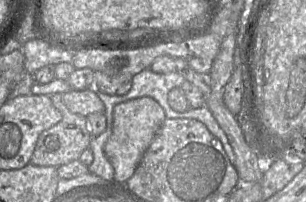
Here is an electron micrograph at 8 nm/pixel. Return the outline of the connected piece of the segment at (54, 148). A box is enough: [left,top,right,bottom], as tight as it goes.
[30,93,92,167]

